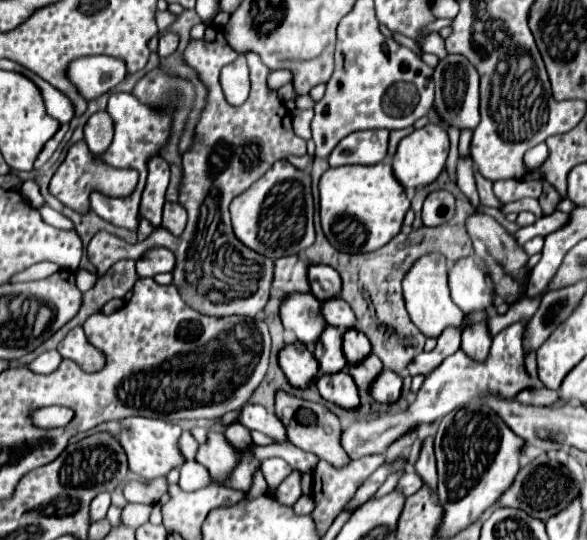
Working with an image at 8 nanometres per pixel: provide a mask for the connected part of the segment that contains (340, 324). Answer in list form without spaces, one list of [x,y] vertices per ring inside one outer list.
[[[334,297],[332,301],[324,303],[322,313],[324,313],[324,319],[328,321],[328,325],[338,327],[340,331],[348,331],[348,329],[356,327],[356,317],[352,313],[352,307],[340,297]]]

